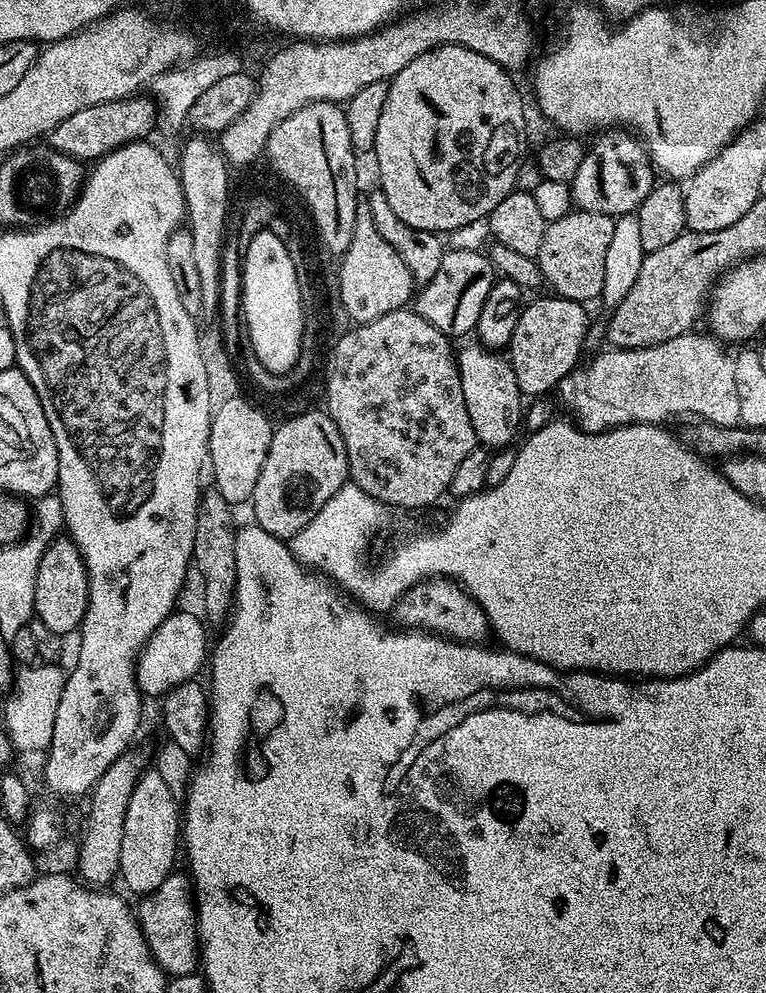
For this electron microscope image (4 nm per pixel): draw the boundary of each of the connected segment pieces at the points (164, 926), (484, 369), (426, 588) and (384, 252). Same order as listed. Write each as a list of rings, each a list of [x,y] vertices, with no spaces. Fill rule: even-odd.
[[[174,870],[150,895],[139,901],[140,908],[135,909],[136,919],[140,922],[140,929],[148,943],[148,949],[156,965],[164,971],[165,977],[191,976],[200,964],[200,945],[198,943],[198,929],[196,927],[196,905],[194,903],[194,888],[189,877],[183,871]]]
[[[471,342],[455,357],[456,369],[462,382],[462,398],[466,402],[466,414],[470,414],[470,426],[474,426],[477,441],[489,450],[499,450],[513,443],[516,431],[522,428],[522,397],[518,378],[514,378],[511,363],[499,351],[489,350],[479,343]]]
[[[429,578],[418,582],[406,594],[402,594],[400,599],[392,606],[391,619],[397,620],[395,623],[404,630],[419,630],[429,634],[445,637],[449,640],[457,641],[461,644],[480,644],[487,636],[490,636],[490,625],[482,606],[464,588],[460,587],[455,580],[447,578]]]
[[[366,198],[357,199],[354,234],[344,249],[338,265],[341,304],[349,321],[365,324],[382,314],[405,307],[413,299],[414,281],[406,262],[398,258],[398,250],[378,234],[374,218],[370,218],[370,202]]]

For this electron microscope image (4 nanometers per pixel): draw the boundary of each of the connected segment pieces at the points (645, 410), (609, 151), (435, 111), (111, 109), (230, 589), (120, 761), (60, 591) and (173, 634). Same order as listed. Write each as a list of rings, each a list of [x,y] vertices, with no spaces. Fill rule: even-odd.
[[[691,332],[686,335],[679,335],[678,338],[672,338],[668,342],[660,343],[652,347],[634,348],[634,349],[615,349],[608,348],[608,351],[598,355],[588,366],[577,367],[559,383],[556,389],[556,394],[560,396],[561,402],[565,408],[575,417],[572,417],[578,426],[585,432],[598,433],[609,430],[610,428],[620,427],[628,423],[636,424],[654,424],[659,425],[665,423],[664,420],[674,418],[676,416],[696,416],[697,418],[707,423],[714,425],[722,425],[727,428],[735,427],[740,422],[740,403],[737,393],[734,359],[731,353],[723,349],[725,348],[715,337],[705,334],[702,336],[699,332]]]
[[[600,140],[585,151],[582,166],[578,166],[578,174],[574,174],[571,183],[576,185],[572,188],[572,202],[579,211],[606,214],[613,218],[635,213],[654,187],[651,174],[644,168],[636,168],[632,172],[623,154],[616,152],[615,146],[608,140]]]
[[[439,44],[429,52],[423,52],[410,66],[406,66],[396,76],[393,76],[386,94],[386,106],[382,106],[382,119],[378,122],[378,138],[374,149],[376,156],[376,168],[380,171],[379,191],[386,194],[390,202],[390,210],[406,222],[406,226],[414,226],[418,230],[426,230],[437,234],[452,232],[455,228],[464,228],[475,220],[483,221],[506,198],[514,191],[516,175],[520,173],[520,165],[524,152],[524,104],[520,101],[520,92],[516,84],[511,80],[509,69],[494,63],[490,58],[478,54],[461,44]]]
[[[133,94],[124,100],[102,102],[98,106],[86,106],[78,114],[70,114],[66,122],[58,122],[54,131],[46,137],[47,147],[63,156],[73,156],[81,162],[95,162],[127,144],[143,141],[157,127],[157,102],[147,100],[144,94]]]
[[[215,490],[201,495],[194,532],[193,567],[202,580],[203,615],[209,625],[223,625],[235,603],[237,584],[236,526],[232,524],[232,508]]]
[[[135,750],[122,753],[113,764],[98,778],[98,782],[90,790],[92,801],[88,808],[88,825],[84,828],[84,837],[80,840],[80,872],[78,876],[89,886],[108,886],[117,879],[120,871],[120,855],[122,854],[122,830],[126,818],[126,806],[130,806],[130,794],[134,794],[134,786],[140,775],[146,770],[144,756]]]
[[[56,538],[42,554],[38,563],[37,581],[34,589],[35,619],[42,621],[47,630],[52,630],[60,637],[67,637],[67,632],[75,633],[84,621],[86,606],[88,605],[88,571],[84,565],[84,555],[70,538]]]
[[[173,611],[162,625],[154,632],[143,650],[137,656],[136,661],[136,683],[143,695],[163,697],[165,693],[180,685],[183,681],[195,679],[199,670],[208,658],[208,645],[206,646],[205,623],[197,614],[190,612]]]

